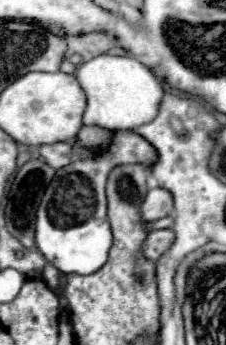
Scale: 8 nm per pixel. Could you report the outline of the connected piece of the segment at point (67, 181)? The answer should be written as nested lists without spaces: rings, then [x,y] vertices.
[[[118,131],[112,137],[112,143],[106,151],[94,153],[86,159],[74,161],[56,171],[52,183],[46,187],[46,193],[38,207],[36,219],[36,245],[62,273],[90,275],[98,271],[106,259],[112,245],[112,231],[106,217],[106,177],[108,173],[122,163],[142,163],[150,167],[156,161],[154,147],[132,131]]]

